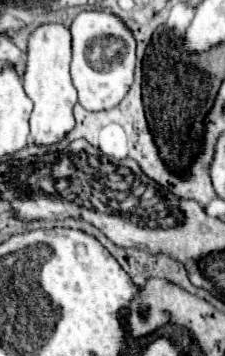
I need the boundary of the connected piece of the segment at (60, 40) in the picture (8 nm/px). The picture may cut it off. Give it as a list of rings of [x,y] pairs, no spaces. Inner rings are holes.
[[[60,23],[38,25],[28,37],[26,69],[24,69],[24,91],[32,99],[34,109],[30,117],[32,139],[36,143],[50,145],[62,139],[72,127],[72,107],[76,103],[76,91],[70,81],[70,29]]]

